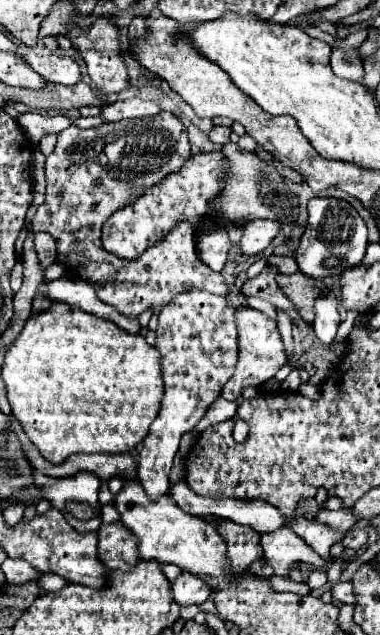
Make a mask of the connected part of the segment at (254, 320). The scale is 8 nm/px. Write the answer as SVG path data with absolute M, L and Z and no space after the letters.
M250 306L236 308L236 330L238 330L238 364L232 380L228 380L228 384L222 388L222 398L226 400L236 400L248 386L262 386L288 362L276 322L270 320L266 314Z

